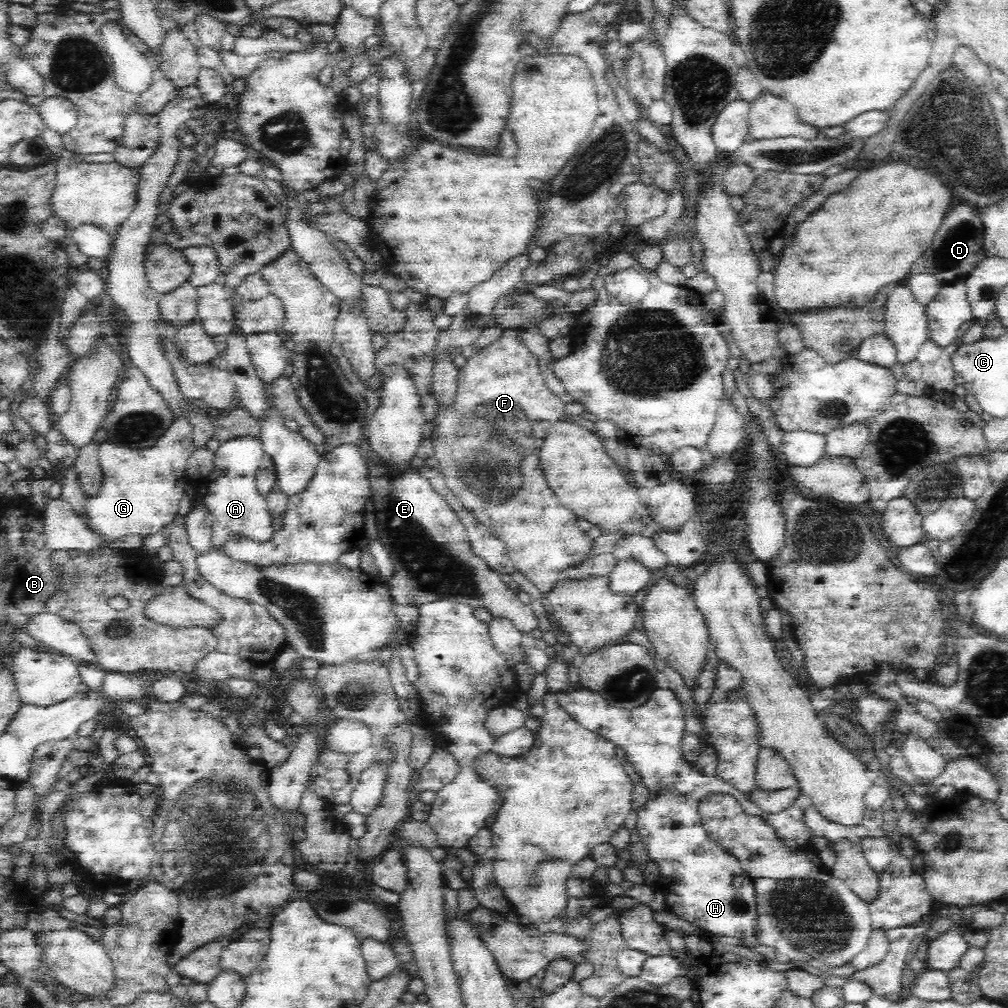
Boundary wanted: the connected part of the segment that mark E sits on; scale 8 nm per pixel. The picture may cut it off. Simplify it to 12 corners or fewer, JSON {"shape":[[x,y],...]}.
{"shape":[[366,460],[393,603],[448,600],[522,633],[531,606],[415,469]]}

